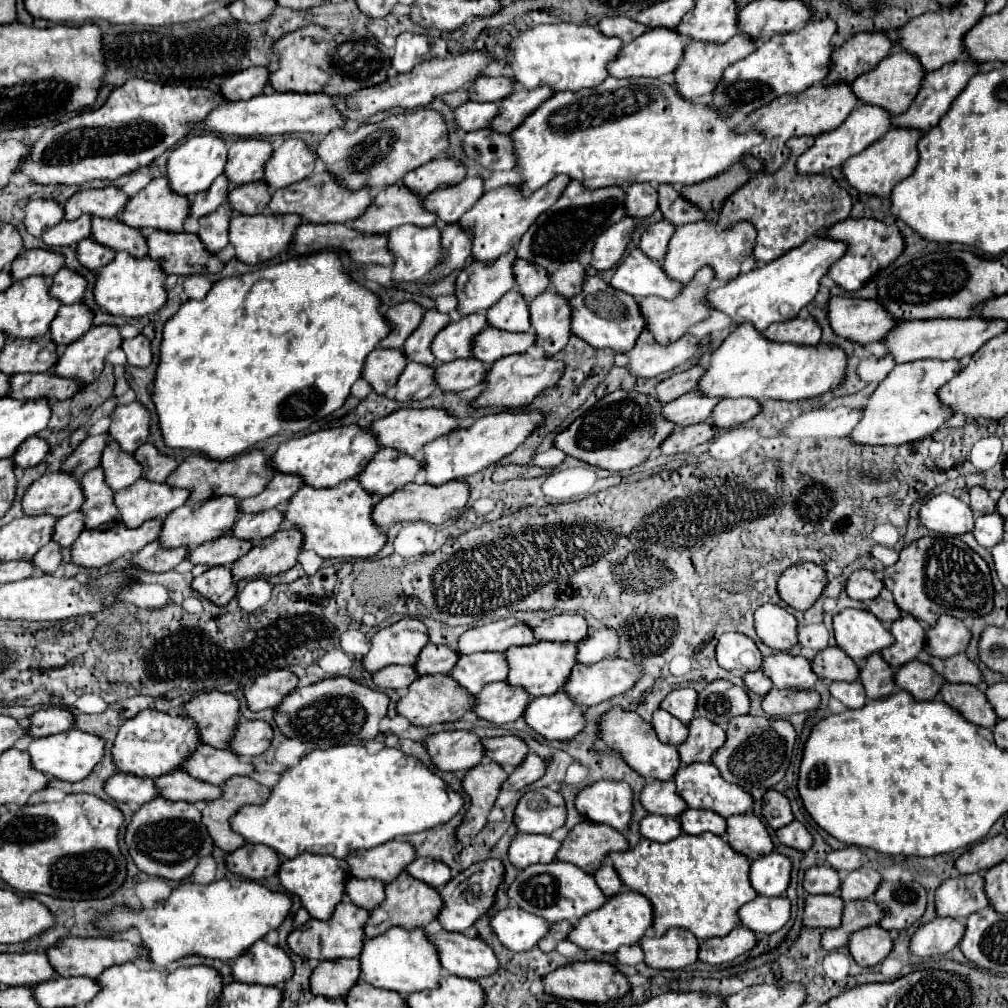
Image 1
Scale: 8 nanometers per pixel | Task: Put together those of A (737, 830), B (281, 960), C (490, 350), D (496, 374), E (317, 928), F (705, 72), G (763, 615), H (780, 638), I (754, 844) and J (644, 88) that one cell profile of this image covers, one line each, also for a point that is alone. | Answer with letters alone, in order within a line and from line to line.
A I
B
C
D
E
F
G H
J

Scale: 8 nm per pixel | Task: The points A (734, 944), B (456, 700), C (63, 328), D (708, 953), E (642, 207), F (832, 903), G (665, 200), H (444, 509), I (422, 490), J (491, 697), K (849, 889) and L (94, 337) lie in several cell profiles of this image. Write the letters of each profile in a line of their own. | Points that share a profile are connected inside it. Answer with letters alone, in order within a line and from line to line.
A D
B
C
E
F
G
H I
J
K
L

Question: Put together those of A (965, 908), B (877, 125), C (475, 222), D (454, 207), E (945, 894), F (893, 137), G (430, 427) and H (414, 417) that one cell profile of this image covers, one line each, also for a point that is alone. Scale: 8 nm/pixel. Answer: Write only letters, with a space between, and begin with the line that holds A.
A E
B
C
D
F
G H

